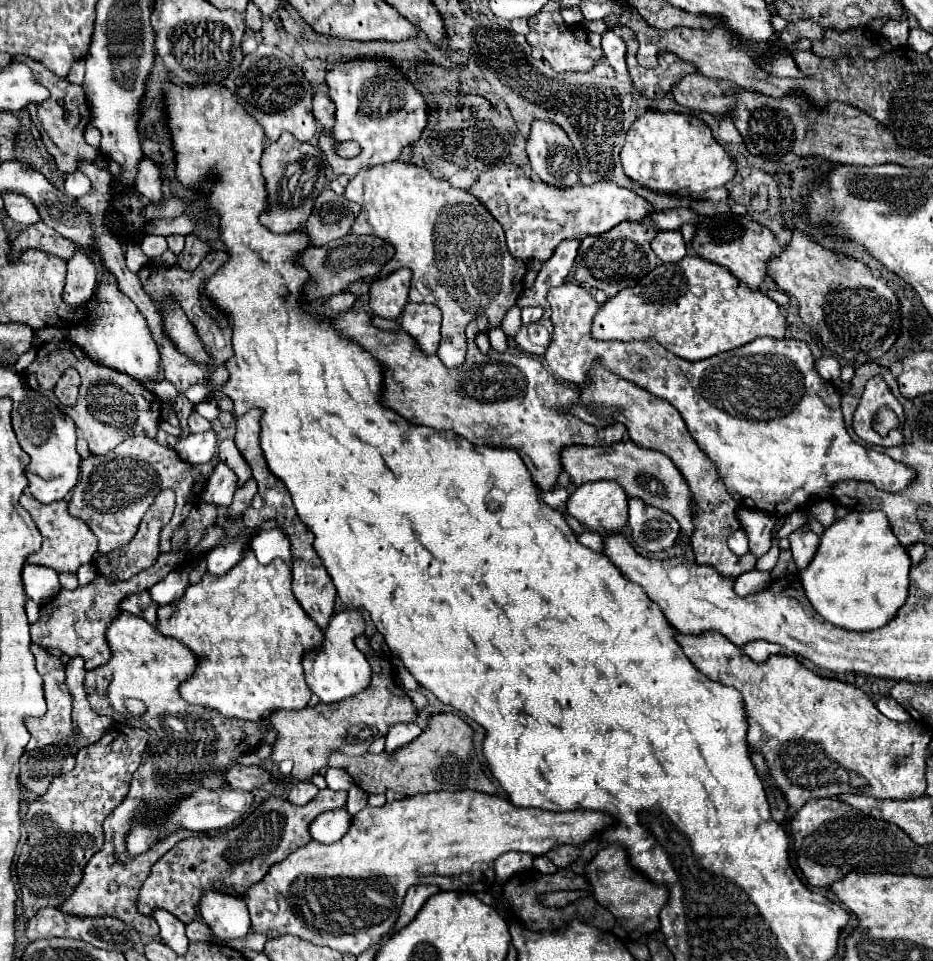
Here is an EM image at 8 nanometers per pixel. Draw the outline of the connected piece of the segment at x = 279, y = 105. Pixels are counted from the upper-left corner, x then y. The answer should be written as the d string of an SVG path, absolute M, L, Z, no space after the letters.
M261 42L253 54L243 58L235 84L237 102L259 122L267 140L279 140L281 132L291 132L301 142L313 140L317 126L311 112L311 84L289 54Z

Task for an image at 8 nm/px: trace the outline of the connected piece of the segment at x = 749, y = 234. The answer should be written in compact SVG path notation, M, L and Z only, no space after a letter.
M733 212L725 214L715 214L715 216L705 216L695 224L695 238L691 240L691 250L701 256L703 260L709 260L713 264L719 264L731 274L747 284L751 290L757 290L757 286L765 280L765 264L773 256L781 252L781 246L775 242L775 236L769 228L763 224L755 222L753 218L745 218Z

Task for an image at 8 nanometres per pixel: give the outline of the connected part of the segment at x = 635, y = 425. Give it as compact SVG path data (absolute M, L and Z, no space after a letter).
M595 364L591 370L591 386L579 390L579 402L571 408L575 416L585 420L587 424L593 426L609 426L615 422L625 424L629 438L643 446L643 448L655 448L667 454L677 470L683 474L685 482L689 484L691 490L691 500L693 500L693 534L691 534L691 546L695 552L695 562L697 564L709 564L717 568L723 576L737 578L743 572L749 572L755 568L757 558L751 554L745 556L735 556L727 548L727 536L740 528L737 520L737 504L727 492L723 480L719 480L719 472L711 460L707 460L707 454L695 444L691 434L687 432L687 426L679 412L669 404L663 402L661 398L645 392L643 388L631 384L629 380L623 380L615 376L613 372L601 368Z

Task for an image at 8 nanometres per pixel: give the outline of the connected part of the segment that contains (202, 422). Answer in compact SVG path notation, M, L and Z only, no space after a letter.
M193 410L191 416L189 416L189 428L191 428L191 432L205 432L205 430L211 428L211 424L209 424L209 420L201 418L201 416Z

